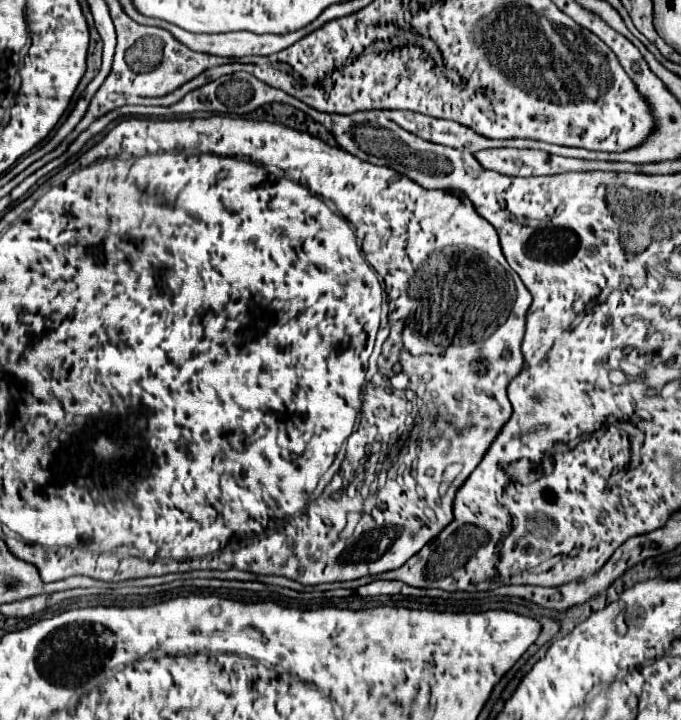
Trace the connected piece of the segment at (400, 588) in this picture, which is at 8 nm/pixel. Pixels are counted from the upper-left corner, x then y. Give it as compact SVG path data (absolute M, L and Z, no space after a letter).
M375 580L371 584L365 584L357 590L359 596L377 596L377 594L409 594L409 596L419 596L417 588L411 588L403 582L397 580Z

